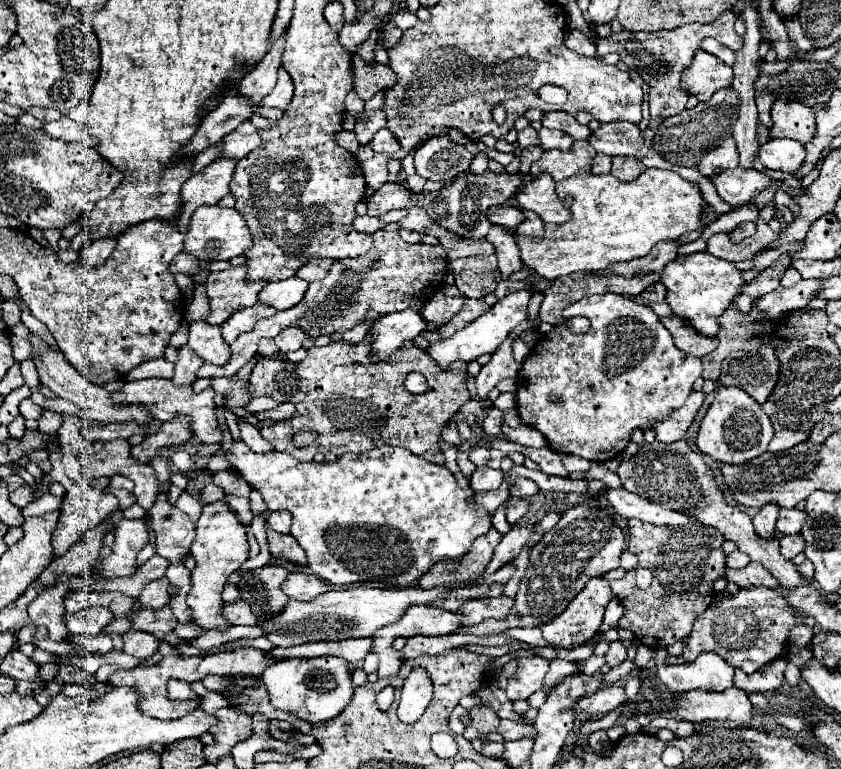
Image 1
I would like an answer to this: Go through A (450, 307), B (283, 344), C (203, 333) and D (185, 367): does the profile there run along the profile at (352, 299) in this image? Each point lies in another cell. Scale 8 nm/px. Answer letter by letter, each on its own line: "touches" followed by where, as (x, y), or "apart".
A: touches (425, 302)
B: touches (292, 326)
C: touches (222, 364)
D: touches (197, 370)

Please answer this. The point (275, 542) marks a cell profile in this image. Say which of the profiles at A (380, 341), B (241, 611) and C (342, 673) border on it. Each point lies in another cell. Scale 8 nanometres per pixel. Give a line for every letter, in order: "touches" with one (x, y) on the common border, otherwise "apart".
A: apart
B: apart
C: apart

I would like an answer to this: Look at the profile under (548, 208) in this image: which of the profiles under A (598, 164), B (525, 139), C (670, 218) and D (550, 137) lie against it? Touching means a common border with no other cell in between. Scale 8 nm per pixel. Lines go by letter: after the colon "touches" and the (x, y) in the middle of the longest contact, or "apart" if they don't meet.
A: apart
B: apart
C: touches (568, 207)
D: apart

